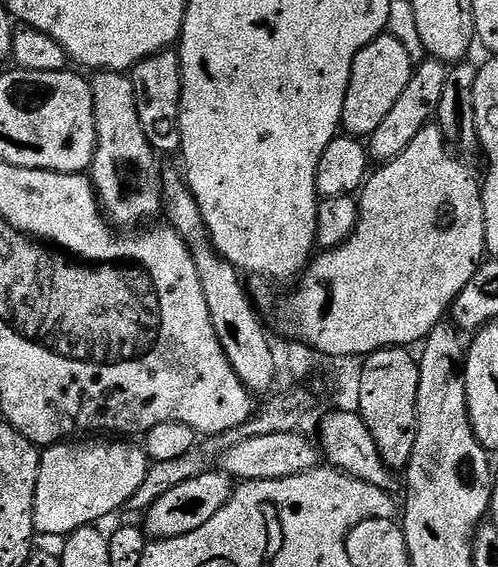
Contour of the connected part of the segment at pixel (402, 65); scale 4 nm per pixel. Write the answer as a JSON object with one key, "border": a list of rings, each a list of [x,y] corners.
{"border":[[[388,33],[377,35],[367,47],[360,49],[360,53],[355,57],[354,64],[350,70],[350,80],[348,81],[348,91],[344,97],[344,107],[342,109],[341,130],[350,137],[369,137],[388,117],[388,109],[396,105],[396,97],[408,85],[408,81],[414,76],[416,66],[411,52],[396,41]]]}

